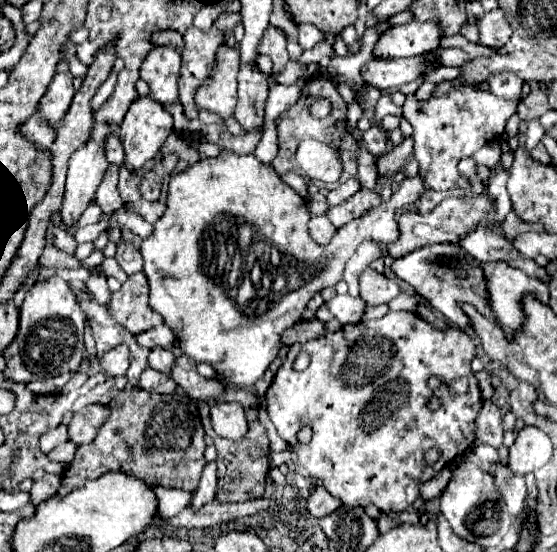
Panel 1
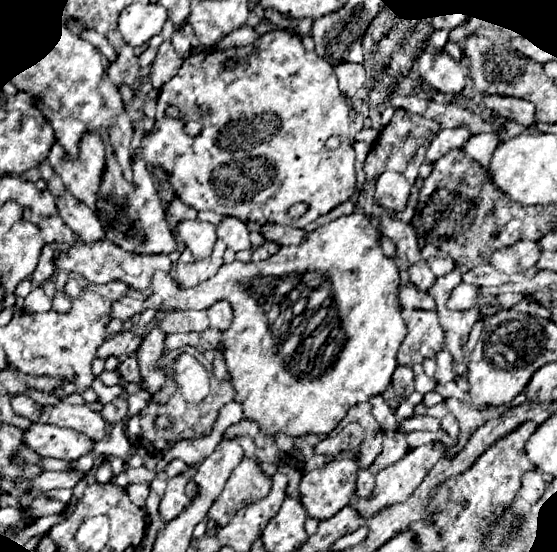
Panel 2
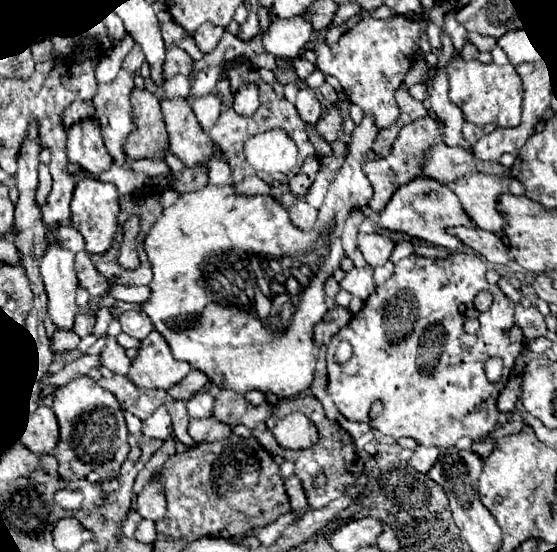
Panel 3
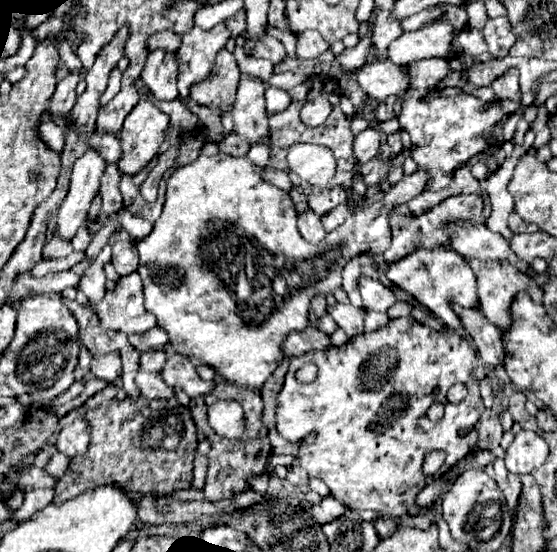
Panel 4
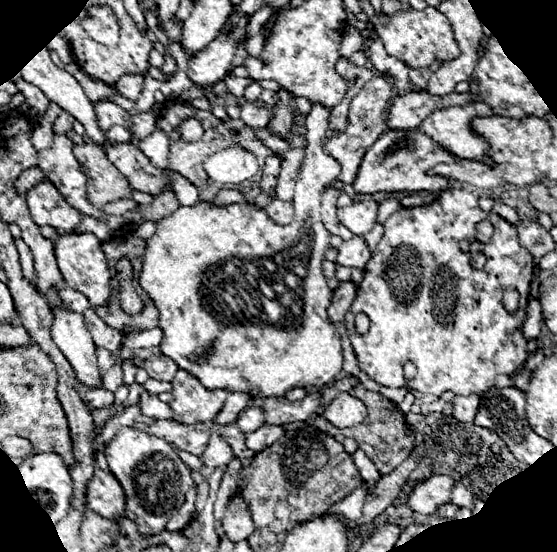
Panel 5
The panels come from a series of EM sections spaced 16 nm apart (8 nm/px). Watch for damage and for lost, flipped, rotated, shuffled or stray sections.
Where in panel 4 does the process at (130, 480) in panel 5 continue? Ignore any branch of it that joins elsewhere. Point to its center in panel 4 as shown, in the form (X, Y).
(46, 346)

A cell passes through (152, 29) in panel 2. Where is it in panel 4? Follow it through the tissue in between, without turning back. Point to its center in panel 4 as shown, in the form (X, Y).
(530, 450)

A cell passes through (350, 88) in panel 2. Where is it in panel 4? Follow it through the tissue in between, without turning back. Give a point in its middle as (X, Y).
(328, 510)

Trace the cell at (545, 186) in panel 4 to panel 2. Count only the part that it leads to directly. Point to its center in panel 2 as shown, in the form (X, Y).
(12, 245)

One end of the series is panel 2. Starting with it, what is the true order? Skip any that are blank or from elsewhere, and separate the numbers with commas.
2, 1, 5, 3, 4

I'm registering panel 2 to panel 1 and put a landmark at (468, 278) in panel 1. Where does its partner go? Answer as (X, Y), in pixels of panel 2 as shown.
(114, 203)

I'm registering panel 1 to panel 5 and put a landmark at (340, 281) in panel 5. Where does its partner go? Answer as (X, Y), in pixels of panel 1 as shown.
(314, 318)

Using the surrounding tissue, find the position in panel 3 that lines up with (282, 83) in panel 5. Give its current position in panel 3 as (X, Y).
(343, 85)

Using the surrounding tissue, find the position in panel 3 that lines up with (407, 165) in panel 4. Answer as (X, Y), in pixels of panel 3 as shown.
(352, 111)

